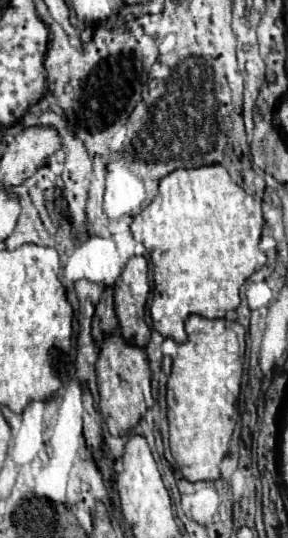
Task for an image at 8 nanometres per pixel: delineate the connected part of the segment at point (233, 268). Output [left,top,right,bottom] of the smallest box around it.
[131,163,267,343]

